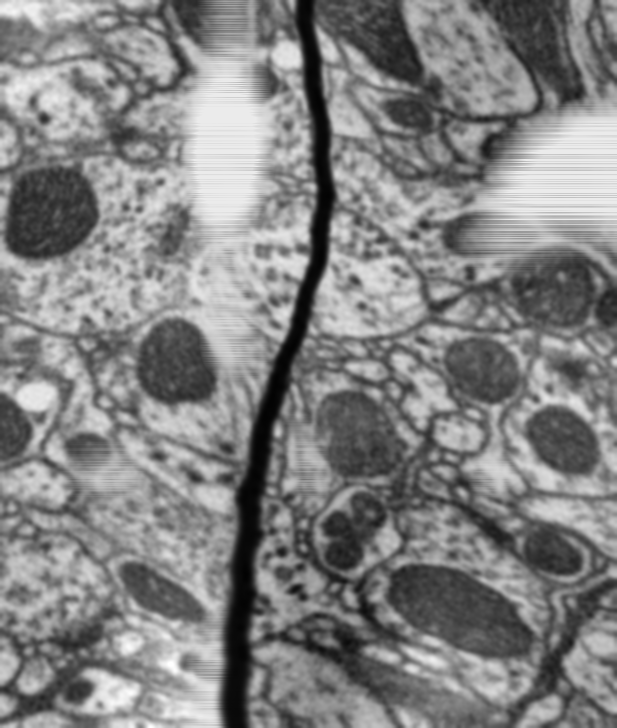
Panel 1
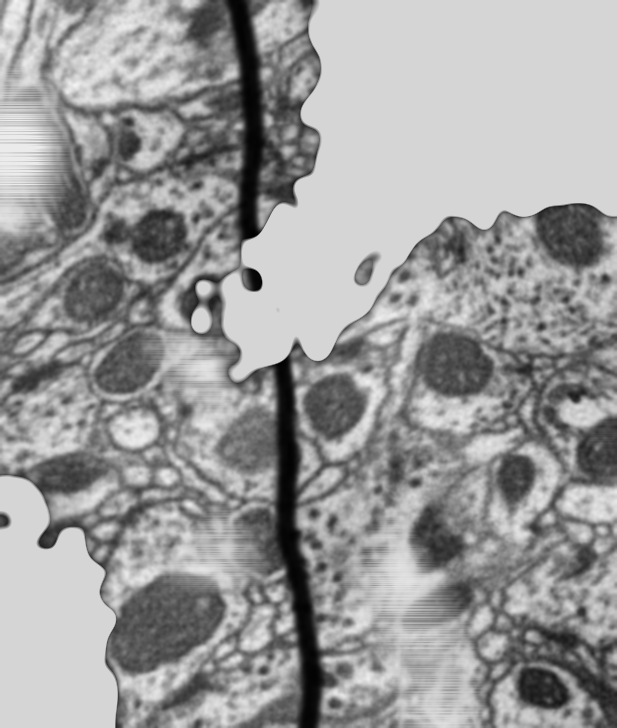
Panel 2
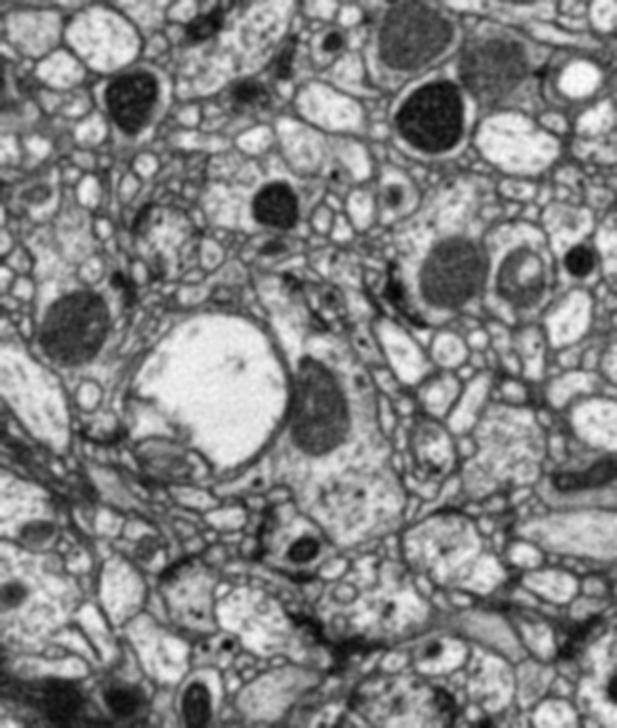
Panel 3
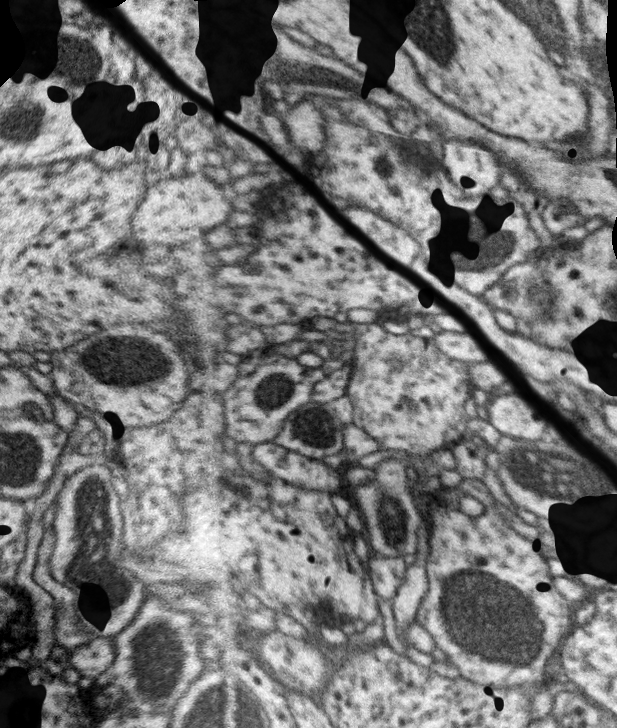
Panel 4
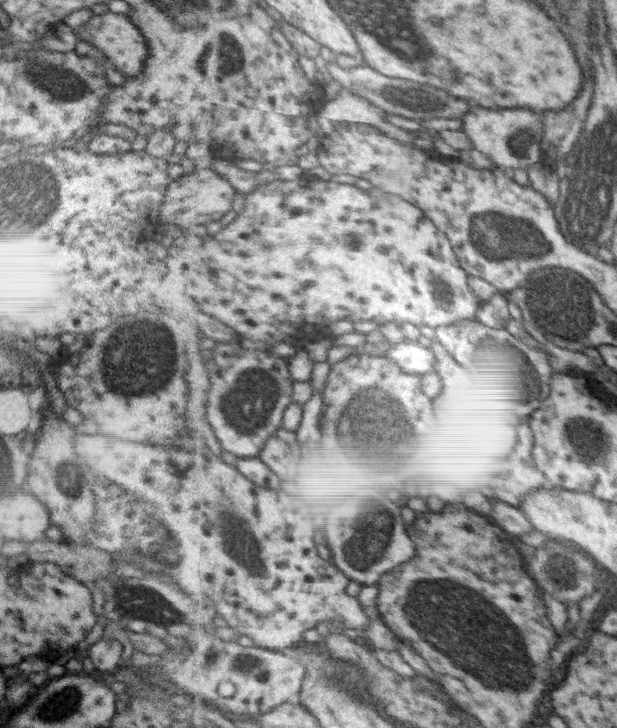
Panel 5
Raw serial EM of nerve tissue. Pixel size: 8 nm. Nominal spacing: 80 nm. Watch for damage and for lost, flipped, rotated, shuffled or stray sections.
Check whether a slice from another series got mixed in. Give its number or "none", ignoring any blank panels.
3

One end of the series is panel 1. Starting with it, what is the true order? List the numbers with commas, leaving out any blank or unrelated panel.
1, 5, 2, 4

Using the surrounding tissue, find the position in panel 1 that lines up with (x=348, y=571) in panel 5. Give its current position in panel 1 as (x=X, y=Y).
(x=336, y=568)

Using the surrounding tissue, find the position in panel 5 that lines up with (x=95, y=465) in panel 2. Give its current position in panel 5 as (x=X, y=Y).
(x=534, y=485)

